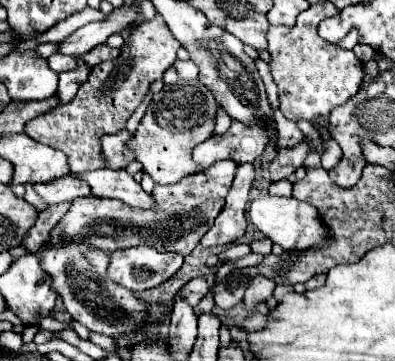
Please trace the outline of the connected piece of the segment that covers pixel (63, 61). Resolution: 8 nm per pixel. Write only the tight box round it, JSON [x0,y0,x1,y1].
[48,54,76,72]

